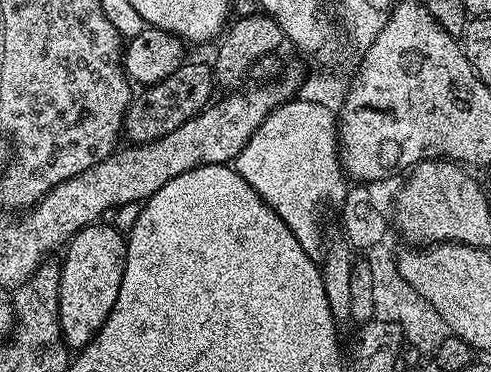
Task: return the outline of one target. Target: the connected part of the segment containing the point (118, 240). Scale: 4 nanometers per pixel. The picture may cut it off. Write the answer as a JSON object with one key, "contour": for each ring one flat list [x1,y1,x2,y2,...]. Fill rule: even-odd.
{"contour":[[109,222,89,224,80,228,64,249,65,260,60,261,61,281,59,282,59,326,66,344,70,349,80,350,95,338,95,334,107,322,111,310,115,306,115,298,119,298,119,286,123,282,125,271,126,237,118,232]]}

